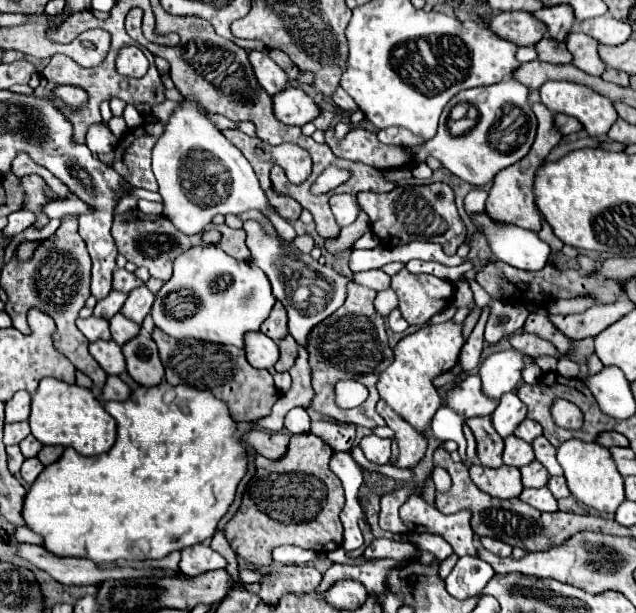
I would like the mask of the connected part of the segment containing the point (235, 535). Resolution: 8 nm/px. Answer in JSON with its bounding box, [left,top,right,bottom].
[226,433,344,569]

